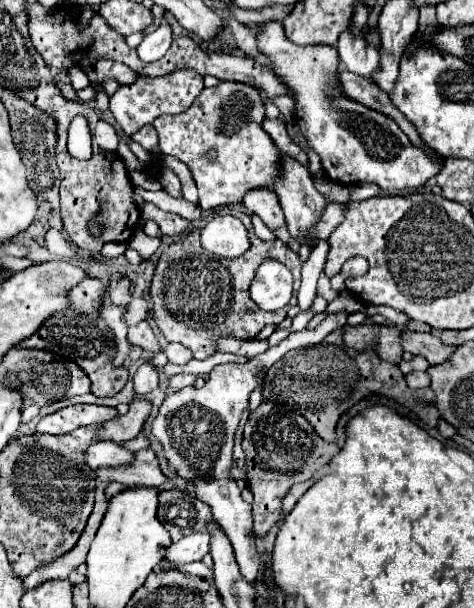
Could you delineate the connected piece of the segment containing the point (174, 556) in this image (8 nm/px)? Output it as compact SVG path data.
M196 532L196 534L184 536L182 540L172 542L172 546L168 546L168 554L164 554L164 558L156 566L156 570L166 570L166 560L174 568L190 564L194 560L202 560L202 556L210 552L208 544L210 544L210 534L206 534L206 532Z

